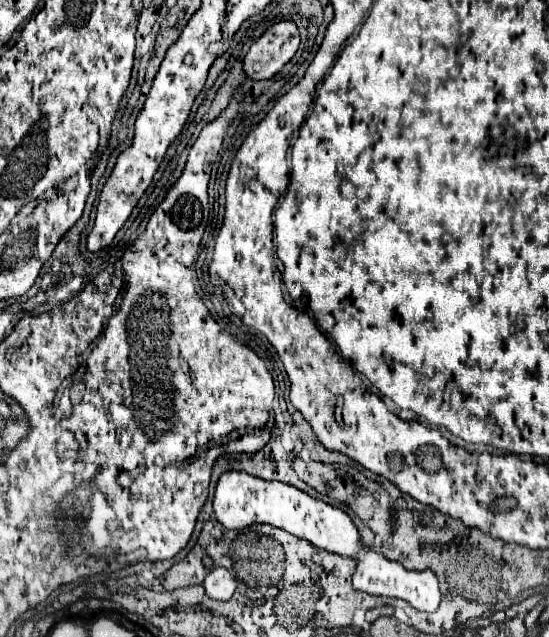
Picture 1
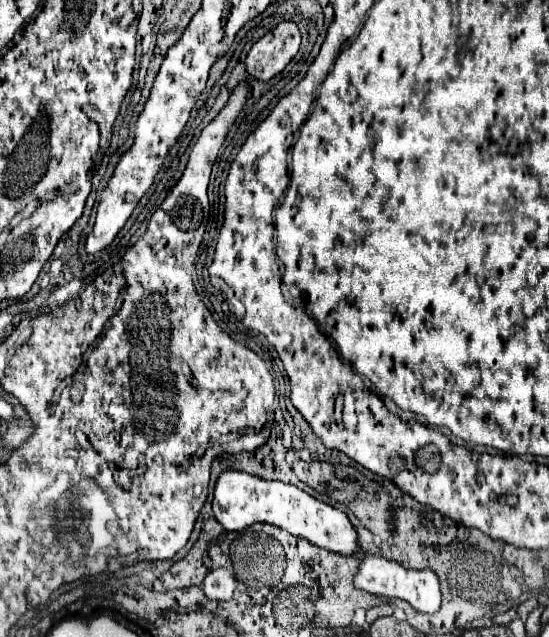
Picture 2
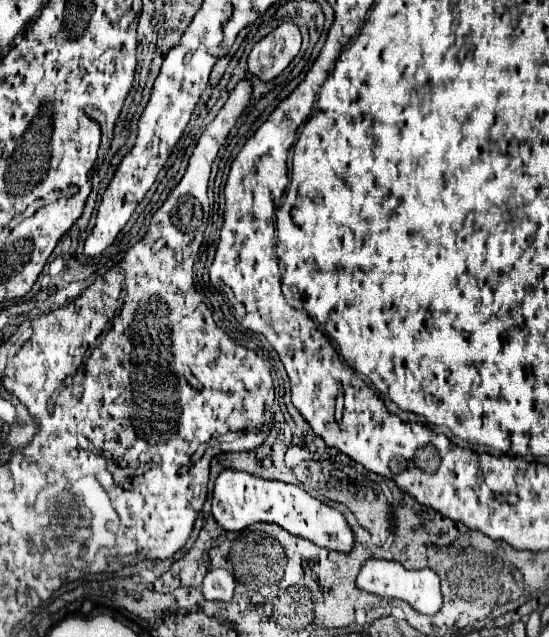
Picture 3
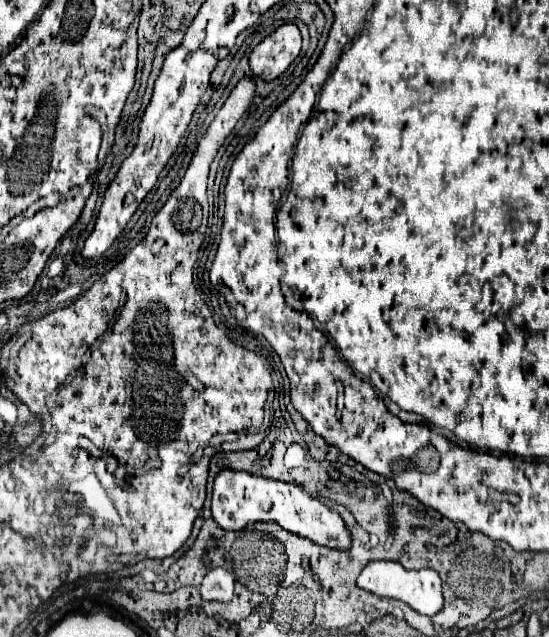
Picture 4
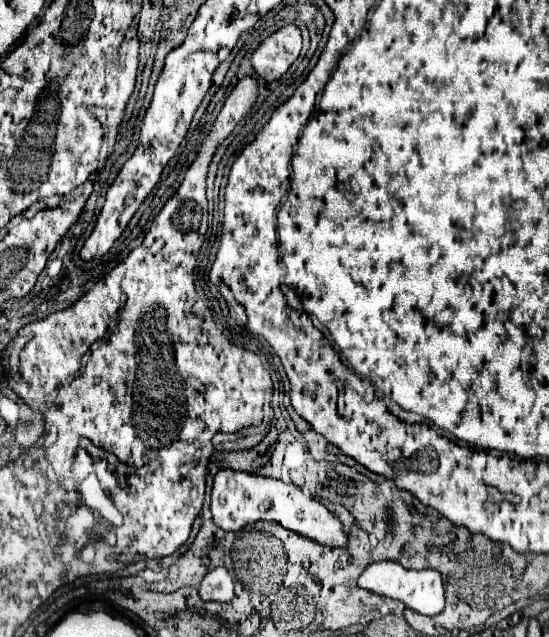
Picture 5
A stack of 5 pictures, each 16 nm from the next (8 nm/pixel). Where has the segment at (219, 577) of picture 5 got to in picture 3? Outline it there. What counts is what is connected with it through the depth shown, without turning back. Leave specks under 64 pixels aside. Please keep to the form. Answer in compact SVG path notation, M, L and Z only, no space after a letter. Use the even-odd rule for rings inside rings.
M216 568L216 570L210 570L202 582L202 592L208 600L222 600L222 602L228 602L232 600L232 594L234 594L234 588L236 588L236 580L234 576L224 570L224 568Z

